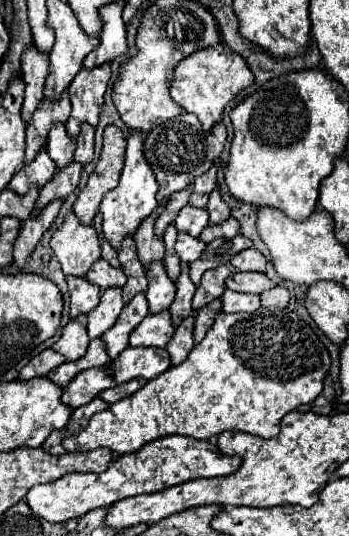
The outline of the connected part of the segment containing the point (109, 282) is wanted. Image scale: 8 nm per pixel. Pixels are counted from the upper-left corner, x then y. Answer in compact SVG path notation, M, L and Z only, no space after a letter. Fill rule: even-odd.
M103 258L99 262L95 262L95 266L91 266L91 270L87 272L87 282L99 286L101 290L107 290L107 288L121 288L125 284L125 274L121 268L111 268L109 262L105 262Z

